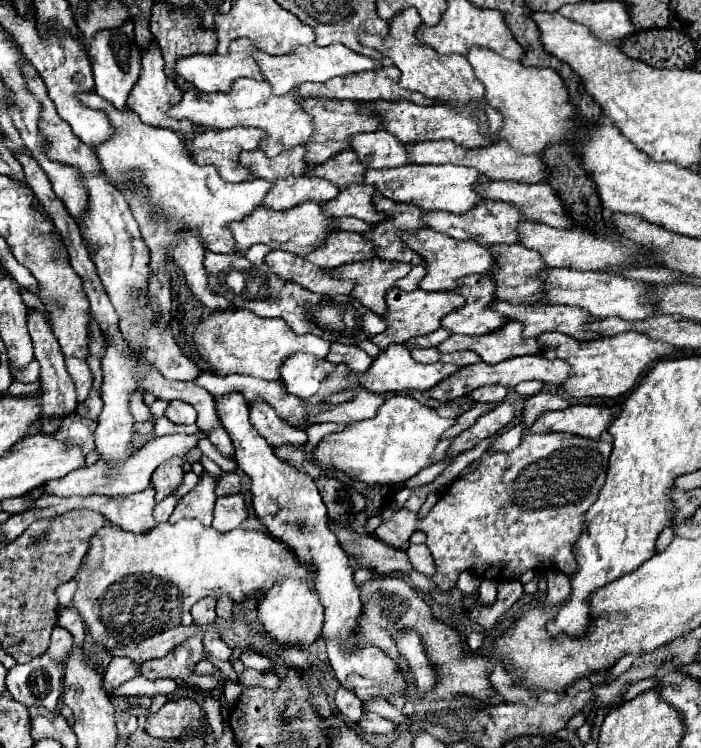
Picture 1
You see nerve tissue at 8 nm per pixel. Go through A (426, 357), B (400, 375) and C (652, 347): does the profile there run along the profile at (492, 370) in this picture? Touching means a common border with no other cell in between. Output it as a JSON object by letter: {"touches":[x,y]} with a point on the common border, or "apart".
{"A":"apart","B":{"touches":[443,379]},"C":{"touches":[562,359]}}

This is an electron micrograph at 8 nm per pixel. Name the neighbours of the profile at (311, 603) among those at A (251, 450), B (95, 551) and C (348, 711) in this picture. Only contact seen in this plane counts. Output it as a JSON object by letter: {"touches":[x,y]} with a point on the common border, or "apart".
{"A":{"touches":[321,604]},"B":{"touches":[290,577]},"C":"apart"}

